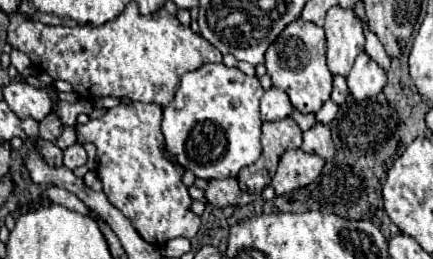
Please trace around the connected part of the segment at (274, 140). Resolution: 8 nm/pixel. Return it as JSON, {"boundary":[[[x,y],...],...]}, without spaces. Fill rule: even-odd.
{"boundary":[[[284,117],[282,121],[262,123],[262,155],[254,165],[250,165],[238,173],[236,179],[240,183],[240,189],[242,191],[260,191],[260,189],[268,187],[272,181],[272,175],[276,173],[276,165],[278,165],[282,153],[288,149],[298,149],[300,145],[302,145],[302,131],[290,117]],[[256,175],[262,177],[262,183],[256,183],[252,179]]]}

